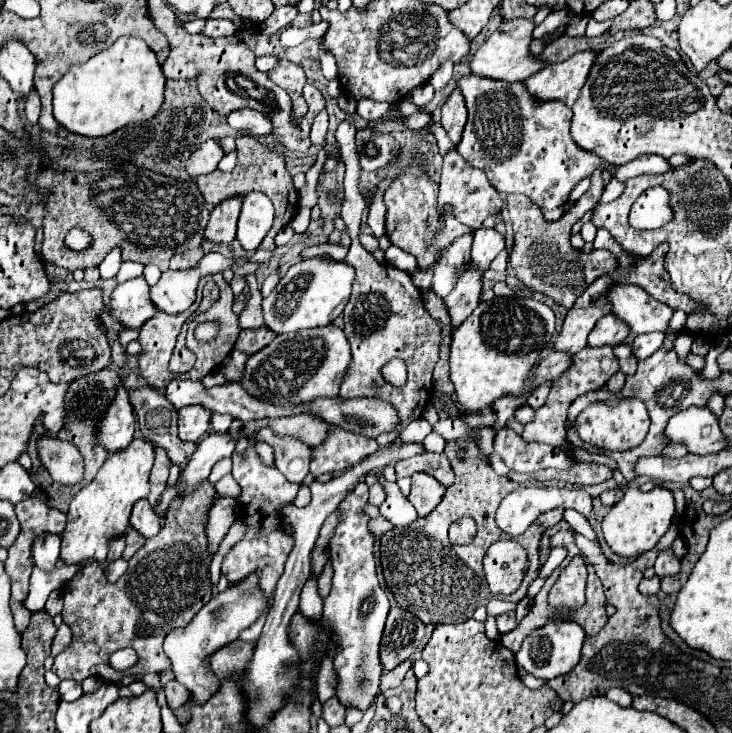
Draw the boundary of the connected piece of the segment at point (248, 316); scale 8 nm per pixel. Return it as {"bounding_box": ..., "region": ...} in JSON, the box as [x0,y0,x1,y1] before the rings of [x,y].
{"bounding_box":[239,274,263,330],"region":[[[253,274],[245,276],[246,283],[249,287],[249,298],[246,302],[246,308],[239,316],[239,324],[242,330],[258,329],[263,325],[262,314],[262,296]]]}

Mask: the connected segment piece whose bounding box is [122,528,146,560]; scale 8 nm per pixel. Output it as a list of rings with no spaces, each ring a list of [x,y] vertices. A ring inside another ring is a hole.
[[[128,528],[128,532],[126,532],[126,550],[124,550],[122,558],[124,558],[124,560],[130,560],[144,542],[146,542],[146,540],[144,540],[142,536],[138,536],[138,532],[134,532],[132,528]]]

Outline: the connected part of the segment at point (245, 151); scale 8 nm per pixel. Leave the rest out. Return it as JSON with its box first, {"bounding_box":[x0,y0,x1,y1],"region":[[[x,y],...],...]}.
{"bounding_box":[196,136,298,250],"region":[[[236,136],[236,152],[238,152],[238,162],[232,172],[214,170],[206,176],[198,176],[196,184],[198,184],[204,200],[210,206],[218,206],[220,202],[234,198],[234,196],[246,196],[252,190],[264,192],[276,206],[276,218],[274,218],[272,230],[266,234],[260,248],[274,250],[274,236],[280,232],[280,228],[284,228],[294,218],[296,208],[298,208],[298,192],[292,184],[292,176],[284,166],[284,156],[278,152],[272,152],[270,148],[264,148],[264,144],[260,144],[254,136]]]}

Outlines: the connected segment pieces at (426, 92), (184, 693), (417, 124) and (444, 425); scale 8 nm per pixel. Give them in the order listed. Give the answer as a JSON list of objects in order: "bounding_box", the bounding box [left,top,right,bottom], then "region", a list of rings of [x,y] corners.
[{"bounding_box":[408,84,434,108],"region":[[[422,84],[422,86],[414,88],[414,92],[410,92],[408,100],[410,100],[412,104],[424,108],[424,106],[432,100],[432,96],[434,96],[434,88],[432,88],[432,84]]]},{"bounding_box":[164,680,190,710],"region":[[[176,680],[168,682],[168,684],[164,686],[164,692],[166,692],[168,706],[170,706],[172,710],[178,710],[182,704],[186,704],[186,702],[190,700],[190,692],[188,692],[182,684],[178,684]]]},{"bounding_box":[404,110,432,130],"region":[[[420,110],[420,112],[412,114],[412,116],[408,116],[404,124],[406,124],[406,128],[410,128],[410,130],[420,130],[420,128],[426,128],[426,126],[428,126],[430,118],[432,118],[432,114],[430,114],[428,110]]]},{"bounding_box":[434,420,468,440],"region":[[[440,420],[434,424],[434,432],[440,434],[444,440],[460,440],[468,436],[468,426],[460,420]]]}]

